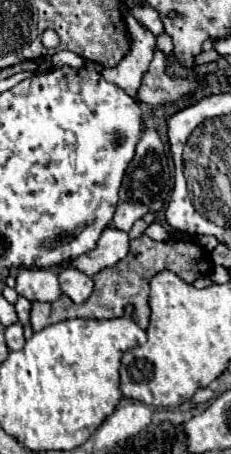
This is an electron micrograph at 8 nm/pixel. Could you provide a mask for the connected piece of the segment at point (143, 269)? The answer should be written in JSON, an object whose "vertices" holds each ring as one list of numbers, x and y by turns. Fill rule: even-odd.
{"vertices":[[142,234,140,238,130,240,130,250,126,258,122,258,114,266,104,268,92,276,94,292,90,294,86,302,74,304,64,294,54,302,34,300,30,308,30,326,34,332,38,332,50,324,56,324,68,318,118,318,122,314,128,314,142,330,146,330,148,318,150,318,148,284,150,284,150,278,162,270,172,270,174,274,182,276,184,282,194,282,198,276,206,276,212,272,212,258,204,248,200,248,194,242,176,242,176,244,154,242,146,234]]}

